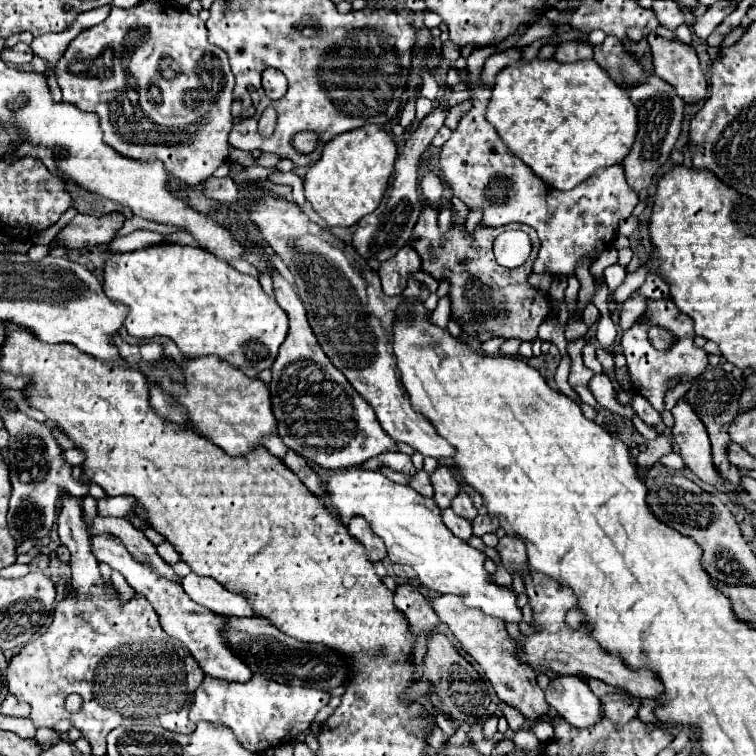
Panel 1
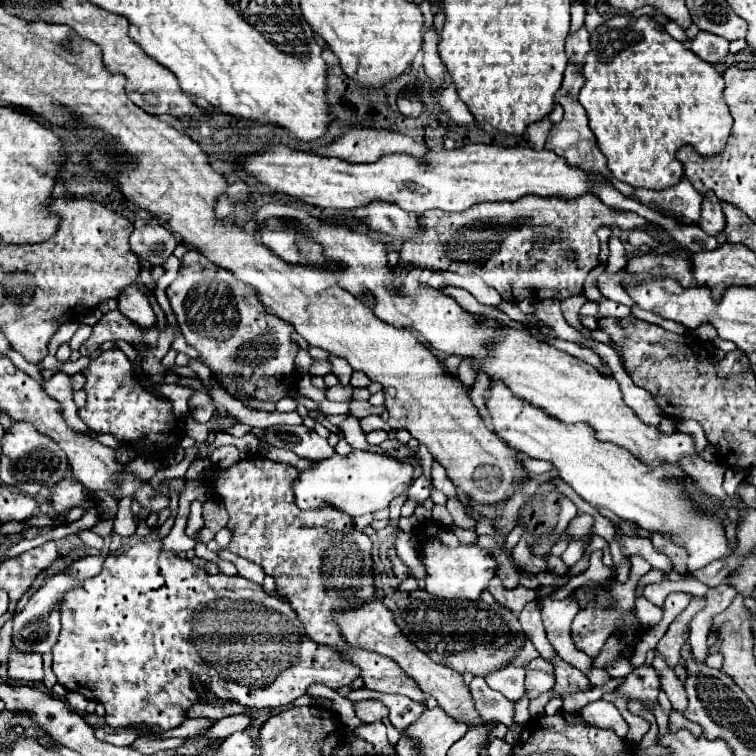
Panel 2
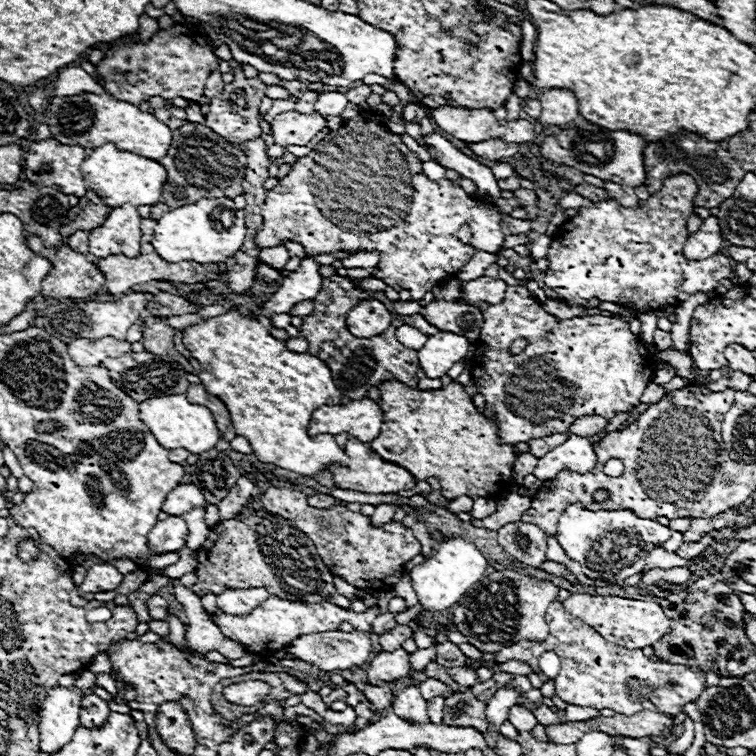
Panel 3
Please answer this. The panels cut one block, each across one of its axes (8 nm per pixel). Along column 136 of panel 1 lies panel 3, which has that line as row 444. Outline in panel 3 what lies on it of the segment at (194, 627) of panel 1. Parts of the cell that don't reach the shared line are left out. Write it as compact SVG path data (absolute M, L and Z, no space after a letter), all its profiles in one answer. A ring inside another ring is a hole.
M570 436L564 444L550 450L546 456L538 458L534 476L538 480L552 480L562 470L572 472L590 472L596 464L596 452L590 438Z

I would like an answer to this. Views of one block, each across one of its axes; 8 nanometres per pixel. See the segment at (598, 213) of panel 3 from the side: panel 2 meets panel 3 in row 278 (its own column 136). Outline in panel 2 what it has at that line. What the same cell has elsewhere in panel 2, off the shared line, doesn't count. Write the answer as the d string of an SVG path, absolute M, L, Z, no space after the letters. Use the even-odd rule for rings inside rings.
M158 540L138 542L138 544L134 544L132 548L128 548L126 552L122 552L122 554L118 554L118 556L114 556L114 554L106 556L106 560L104 560L102 570L100 570L98 576L92 576L92 578L84 580L82 584L70 588L70 590L62 596L62 600L60 600L60 610L64 610L62 616L60 616L60 618L62 618L62 630L60 630L60 634L58 634L58 638L56 638L56 644L54 644L54 648L52 648L52 656L54 656L54 660L52 660L52 670L54 670L54 674L58 676L58 682L60 682L66 690L78 692L78 694L82 694L86 700L102 702L104 708L106 708L104 720L106 720L108 726L112 726L112 728L128 728L130 724L146 722L152 732L166 732L166 730L178 728L178 726L186 720L188 708L190 708L192 704L200 702L200 696L198 696L198 692L196 692L194 686L192 686L192 678L190 678L192 674L190 674L190 672L198 672L198 676L200 676L200 680L202 680L202 684L204 684L204 688L206 688L210 700L214 700L214 698L218 698L220 702L232 702L232 700L234 700L234 702L240 702L240 704L250 706L250 708L292 706L292 702L294 702L296 698L304 696L304 694L306 694L306 688L312 686L312 684L316 684L316 682L318 682L318 684L326 684L326 686L332 688L332 690L338 690L340 686L348 686L352 680L356 680L356 678L360 676L360 668L358 668L358 666L352 666L350 660L348 660L348 656L346 656L344 652L340 652L340 650L336 650L336 648L330 648L330 646L320 646L320 644L308 640L302 622L298 620L298 616L294 614L294 610L286 610L286 604L284 604L284 606L280 606L280 604L276 606L276 604L272 602L272 596L264 592L264 610L240 610L240 608L250 606L252 602L260 602L260 606L262 606L262 592L260 592L260 586L254 586L252 582L248 582L248 580L244 580L244 578L240 578L240 576L224 576L224 574L212 576L212 574L208 574L204 568L192 564L190 560L176 558L172 552L162 552ZM246 634L248 634L248 640L242 640L242 642L218 640L218 638L232 638L232 640L238 638L238 640L240 640L240 636L246 638ZM252 634L254 634L254 636L272 636L272 634L274 634L274 636L278 636L278 634L280 634L280 636L284 636L284 634L296 636L296 638L298 638L298 644L300 644L300 650L304 650L304 654L300 656L300 652L298 652L298 656L296 656L296 642L288 642L288 638L266 638L266 640L262 638L262 640L252 640Z

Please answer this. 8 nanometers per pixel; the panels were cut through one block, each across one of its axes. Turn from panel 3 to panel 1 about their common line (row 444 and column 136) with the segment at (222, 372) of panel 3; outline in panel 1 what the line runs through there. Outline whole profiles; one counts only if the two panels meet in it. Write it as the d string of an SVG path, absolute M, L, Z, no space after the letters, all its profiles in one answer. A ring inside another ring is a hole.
M160 244L136 252L114 254L106 262L104 292L114 302L128 306L124 326L132 338L166 336L180 348L184 356L218 356L220 360L230 362L234 368L244 372L248 378L256 378L262 370L274 364L278 348L288 334L288 316L276 304L276 300L260 288L254 276L234 270L228 262L202 248Z

